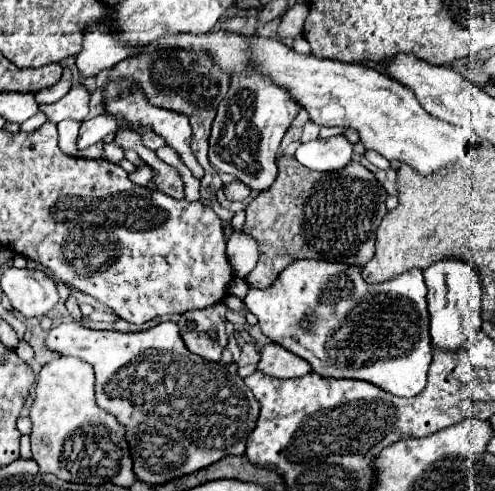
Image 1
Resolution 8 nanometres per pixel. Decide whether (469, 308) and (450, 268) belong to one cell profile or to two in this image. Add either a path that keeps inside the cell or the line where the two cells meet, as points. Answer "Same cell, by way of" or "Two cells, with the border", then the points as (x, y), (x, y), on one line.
Same cell, by way of (465, 309), (463, 298)

